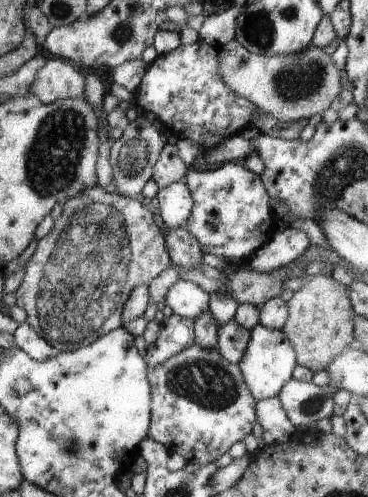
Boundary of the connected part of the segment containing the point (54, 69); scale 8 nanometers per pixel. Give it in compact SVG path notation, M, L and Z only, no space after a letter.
M48 56L45 65L36 73L30 94L48 104L58 99L85 99L84 89L83 71L66 59Z

